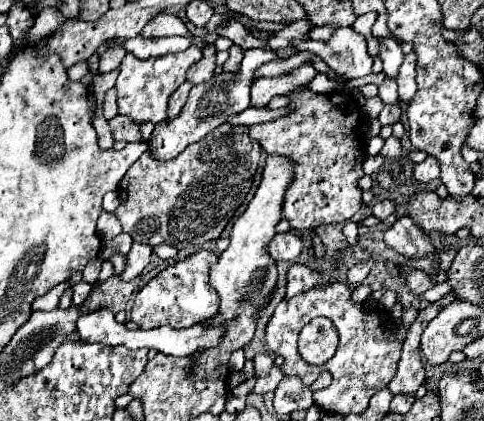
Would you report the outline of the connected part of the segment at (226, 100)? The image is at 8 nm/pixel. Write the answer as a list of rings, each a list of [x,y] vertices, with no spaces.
[[[300,19],[300,21],[294,21],[290,23],[288,27],[284,27],[282,31],[278,31],[276,35],[272,35],[272,39],[268,41],[268,49],[248,49],[242,63],[240,63],[240,69],[234,71],[234,73],[218,73],[218,75],[212,75],[208,81],[200,83],[200,85],[194,85],[190,89],[190,95],[188,95],[188,101],[186,105],[182,107],[182,111],[178,113],[178,117],[170,123],[158,123],[154,127],[154,135],[150,137],[150,153],[156,157],[156,159],[162,159],[162,161],[168,161],[168,159],[174,159],[178,153],[182,153],[188,145],[200,141],[202,137],[206,137],[206,133],[214,131],[218,125],[222,125],[230,115],[236,115],[240,111],[244,111],[246,107],[250,107],[250,85],[254,81],[254,71],[258,67],[262,67],[264,63],[270,63],[270,61],[280,61],[280,55],[278,51],[284,47],[294,47],[292,41],[294,39],[308,39],[310,37],[310,31],[314,29],[314,25],[308,21],[308,19]]]

